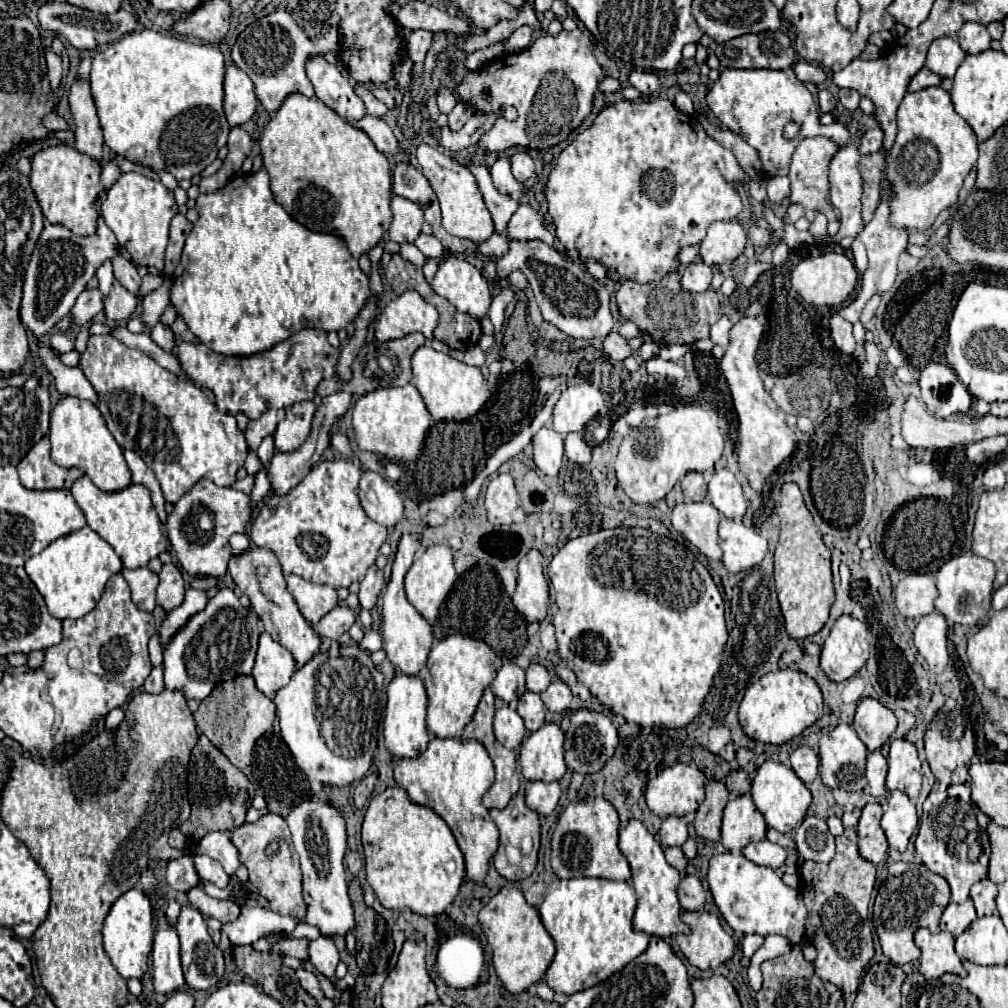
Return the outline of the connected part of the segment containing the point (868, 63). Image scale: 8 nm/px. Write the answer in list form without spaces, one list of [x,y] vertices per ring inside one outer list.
[[[930,16],[928,20],[924,20],[916,30],[908,30],[904,36],[894,38],[894,42],[890,44],[892,48],[886,50],[884,56],[876,58],[876,60],[858,60],[854,58],[844,70],[834,74],[834,84],[838,84],[840,88],[854,88],[860,92],[860,96],[868,96],[874,106],[876,106],[876,120],[884,132],[884,152],[886,156],[890,154],[890,148],[894,144],[896,138],[896,110],[898,104],[902,102],[908,82],[910,78],[924,66],[926,60],[926,52],[928,46],[934,38],[930,38]]]

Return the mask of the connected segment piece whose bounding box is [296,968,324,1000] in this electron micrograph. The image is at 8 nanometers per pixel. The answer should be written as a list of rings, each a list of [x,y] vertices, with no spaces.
[[[300,968],[300,970],[296,970],[296,976],[298,976],[298,980],[300,980],[300,986],[302,986],[310,996],[314,996],[316,1000],[322,1000],[322,998],[324,998],[324,992],[322,992],[322,988],[320,988],[320,980],[316,978],[314,972],[308,972],[308,970]]]

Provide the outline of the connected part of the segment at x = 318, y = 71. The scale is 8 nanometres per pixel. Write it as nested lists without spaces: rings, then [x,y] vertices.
[[[314,56],[306,64],[306,74],[314,86],[316,98],[330,106],[338,116],[348,122],[356,122],[366,114],[362,100],[356,96],[350,78],[330,64],[324,56]]]

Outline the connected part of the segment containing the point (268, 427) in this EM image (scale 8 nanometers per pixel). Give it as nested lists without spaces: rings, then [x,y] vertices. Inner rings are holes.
[[[279,409],[266,410],[266,412],[262,414],[262,418],[252,420],[252,422],[248,424],[248,430],[246,430],[246,442],[248,442],[248,448],[250,448],[250,450],[256,450],[256,448],[260,446],[262,438],[268,436],[268,434],[274,434],[278,422],[284,418],[285,410]]]

